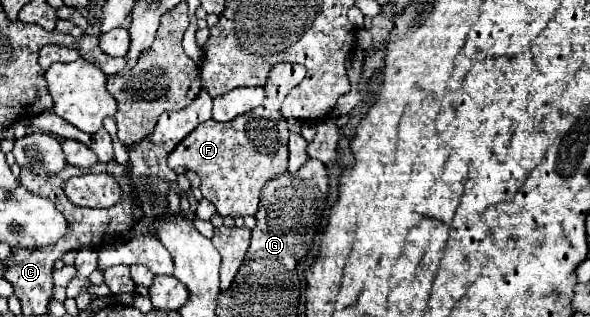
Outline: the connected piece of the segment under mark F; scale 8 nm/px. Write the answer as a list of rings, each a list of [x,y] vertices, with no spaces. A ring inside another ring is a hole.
[[[275,64],[265,84],[265,100],[259,108],[253,108],[251,112],[245,112],[231,122],[203,122],[169,154],[167,162],[171,168],[183,166],[201,178],[203,196],[215,204],[223,218],[253,216],[257,212],[263,186],[277,174],[287,172],[289,130],[287,120],[281,116],[279,108],[289,90],[301,84],[303,78],[305,68],[301,64]]]

